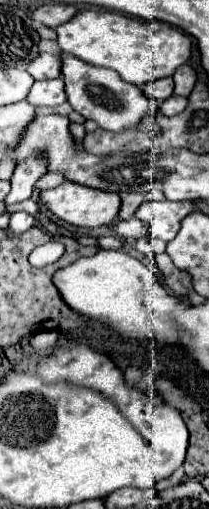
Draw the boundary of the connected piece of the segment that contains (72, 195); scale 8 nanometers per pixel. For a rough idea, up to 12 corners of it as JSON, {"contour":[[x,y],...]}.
{"contour":[[75,183],[41,191],[41,203],[75,227],[113,225],[115,193]]}

